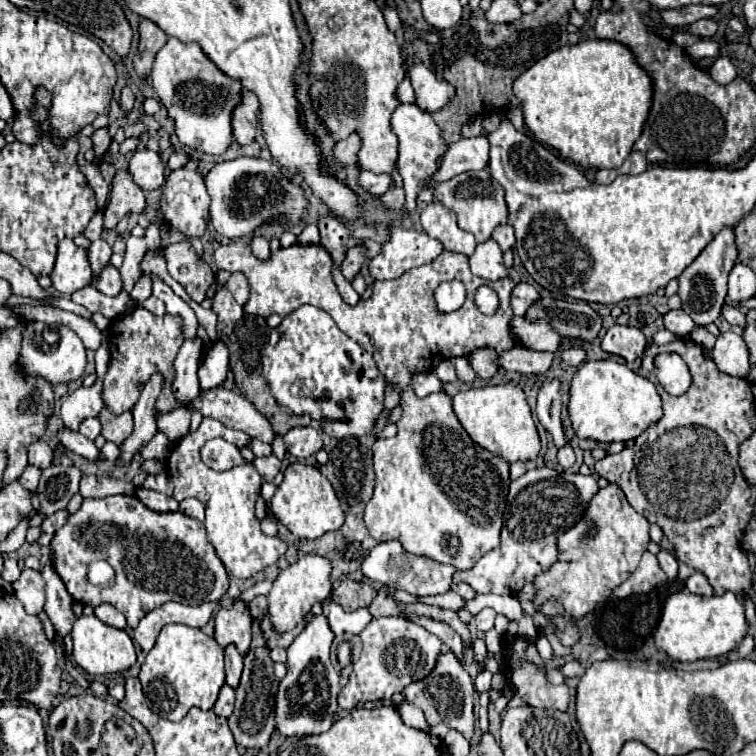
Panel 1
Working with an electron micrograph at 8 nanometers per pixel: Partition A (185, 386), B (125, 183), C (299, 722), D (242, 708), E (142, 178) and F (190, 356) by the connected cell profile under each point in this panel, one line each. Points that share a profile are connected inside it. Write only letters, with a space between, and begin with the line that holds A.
A F
B
C
D
E

